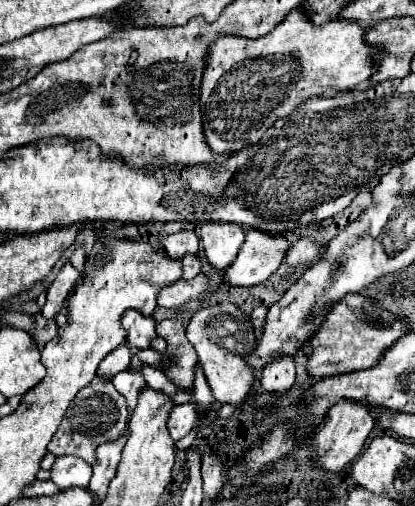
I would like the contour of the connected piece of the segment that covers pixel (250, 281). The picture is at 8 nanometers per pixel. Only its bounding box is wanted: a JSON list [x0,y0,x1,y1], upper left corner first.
[222,229,290,287]

